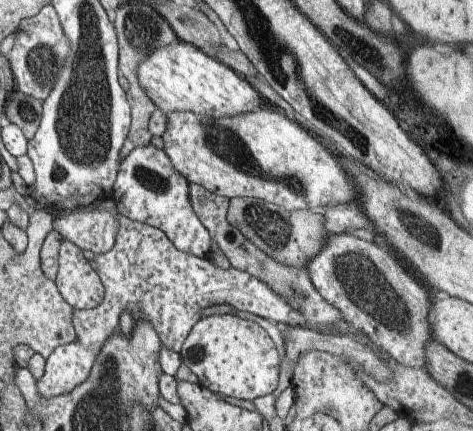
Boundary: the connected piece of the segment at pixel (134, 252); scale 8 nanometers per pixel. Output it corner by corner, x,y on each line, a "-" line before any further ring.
115,211
115,216
119,229
114,246
108,252
95,254
93,260
96,262
96,274
103,284
104,298
97,307
88,310
73,309
72,320
77,341
56,347
52,354
46,357
46,371
36,383
39,397
48,400
52,397
68,394
88,379
104,343
113,337
113,334
120,327
120,316
123,311
129,313
134,322
139,320
149,322
159,336
161,345
175,353
181,351
192,327
202,318
200,315
202,309
213,305
226,304
234,307
235,310
247,311
272,323
286,323
308,328
306,319
298,311
289,307
283,298
271,291
262,281
258,282
256,277
235,268
224,270
213,266
209,257
200,258
177,249
164,234
164,231
144,223
131,221
119,215
118,211

